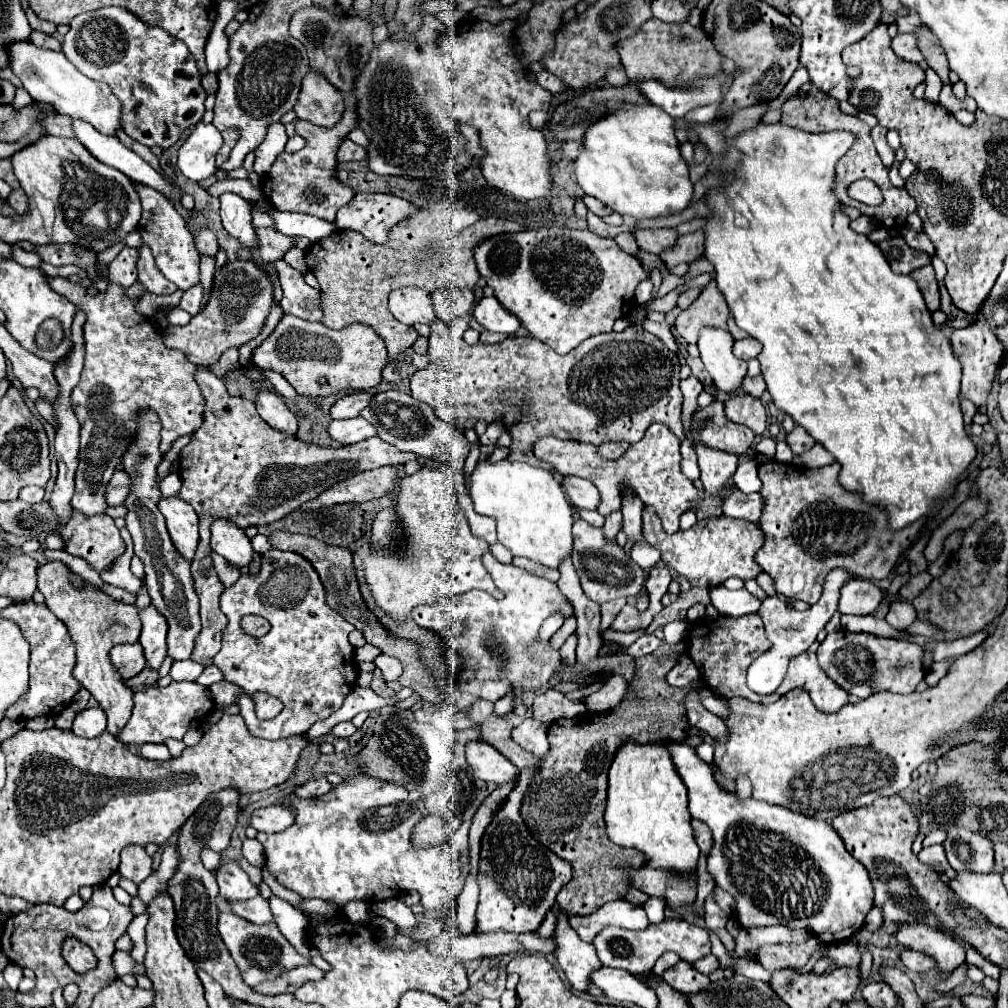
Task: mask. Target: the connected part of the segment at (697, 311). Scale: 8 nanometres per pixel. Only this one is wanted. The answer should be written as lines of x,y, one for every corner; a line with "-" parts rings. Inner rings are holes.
711,281
701,291
697,301
687,311
681,311
681,315
675,319
675,335
687,343
697,343
701,327
727,329
727,317
729,307
725,303
725,297
717,289
717,283

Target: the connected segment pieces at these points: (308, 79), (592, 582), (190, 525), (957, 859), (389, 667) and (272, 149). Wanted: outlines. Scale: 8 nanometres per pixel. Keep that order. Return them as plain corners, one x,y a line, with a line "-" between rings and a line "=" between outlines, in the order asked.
309,71
301,81
301,93
293,111
297,119
333,127
345,111
345,99
343,93
337,87
331,87
323,75
=
577,519
573,527
573,537
575,545
571,559
581,579
581,587
591,601
607,603
617,597
635,597
641,593
645,583
645,571
635,561
631,561
631,557
625,553
623,547
617,545
617,541
607,541
603,529
597,529
587,521
=
179,497
161,499
159,511
167,521
167,529
173,541
173,547
185,561
193,561
197,545
199,545
199,531
197,531
197,515
189,503
183,503
=
949,829
943,847
949,865
957,873
993,871
993,843
979,833
971,833
967,829
=
379,655
379,657
375,657
375,661
373,661
381,671
383,671
383,679
385,681
397,681
399,679
399,675
401,675
401,663
399,663
399,659
395,659
395,657
387,657
387,655
=
273,123
269,125
267,137
265,141
255,149
255,173
263,175
267,173
267,167
271,167
271,161
275,161
275,157
283,151
287,143
287,135
285,135
285,127
283,123

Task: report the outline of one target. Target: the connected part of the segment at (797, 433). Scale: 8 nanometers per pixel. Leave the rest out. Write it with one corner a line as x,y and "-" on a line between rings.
795,425
795,429
791,433
787,433
787,443
791,445
795,455
801,455
805,451
811,449
811,445
815,445
815,439
799,425

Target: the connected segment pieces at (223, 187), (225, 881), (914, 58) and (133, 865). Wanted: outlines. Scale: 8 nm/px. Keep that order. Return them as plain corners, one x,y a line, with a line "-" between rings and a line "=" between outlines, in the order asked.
223,179
223,181
209,185
205,191
213,197
231,191
252,203
257,202
262,196
262,190
255,188
247,179
=
229,861
223,863
217,873
217,883
219,883
219,893
225,901
231,899
249,899
249,897
257,897
259,889
249,881
247,873
241,869
239,861
=
899,33
893,37
893,51
911,63
923,63
923,53
917,47
917,37
915,33
=
131,845
125,847
121,853
121,865
119,865
119,875
127,877
135,883
145,881
151,875
151,857
145,853
141,845

